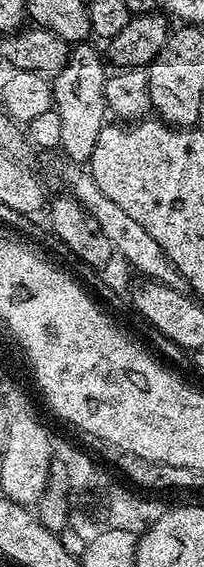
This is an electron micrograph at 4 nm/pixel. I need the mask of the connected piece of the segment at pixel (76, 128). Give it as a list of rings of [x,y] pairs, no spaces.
[[[80,42],[69,51],[68,64],[55,77],[52,87],[54,111],[62,121],[60,148],[76,166],[84,166],[91,161],[100,132],[106,126],[104,84],[110,79],[110,72],[104,69],[105,57],[101,53],[100,57],[90,45],[88,42]]]

